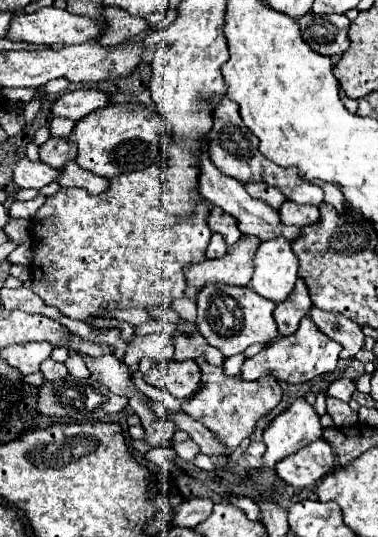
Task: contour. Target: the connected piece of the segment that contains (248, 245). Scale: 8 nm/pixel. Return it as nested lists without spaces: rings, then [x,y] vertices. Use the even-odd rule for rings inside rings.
[[[242,236],[240,238],[240,250],[228,246],[228,252],[222,258],[216,260],[204,260],[200,264],[192,264],[190,280],[192,286],[202,288],[208,282],[228,282],[246,286],[254,272],[254,252],[260,246],[260,240],[256,236]]]

